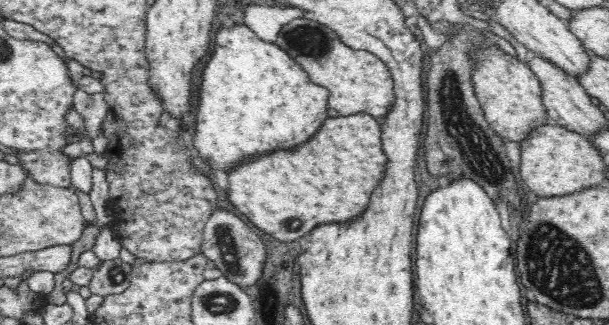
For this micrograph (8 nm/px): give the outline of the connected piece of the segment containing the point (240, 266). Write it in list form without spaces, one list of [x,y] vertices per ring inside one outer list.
[[[217,208],[206,221],[202,235],[202,253],[230,282],[237,284],[245,291],[248,286],[260,280],[262,266],[266,260],[266,247],[263,240],[238,216],[225,209]]]

